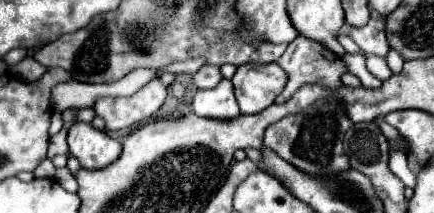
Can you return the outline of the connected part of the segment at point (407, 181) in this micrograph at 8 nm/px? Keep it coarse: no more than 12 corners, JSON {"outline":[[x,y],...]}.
{"outline":[[400,150],[389,153],[388,166],[406,187],[415,188],[416,175]]}

